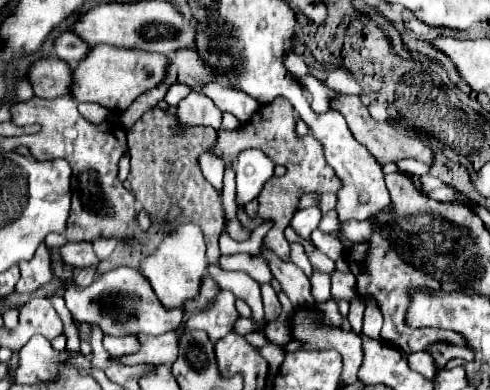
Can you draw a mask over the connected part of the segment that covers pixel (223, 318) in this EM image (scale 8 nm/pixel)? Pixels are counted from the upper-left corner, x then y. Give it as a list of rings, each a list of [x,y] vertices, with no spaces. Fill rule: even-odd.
[[[221,291],[219,301],[205,313],[191,313],[189,319],[185,321],[183,329],[203,329],[211,337],[213,343],[217,343],[221,337],[225,337],[233,329],[233,321],[237,319],[235,313],[235,301],[225,301],[225,299],[235,299],[231,291]]]

